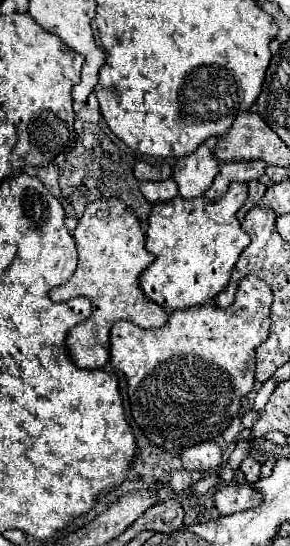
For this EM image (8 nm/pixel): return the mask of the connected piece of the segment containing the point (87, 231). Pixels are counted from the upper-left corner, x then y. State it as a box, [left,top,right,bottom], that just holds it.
[49,198,167,370]

